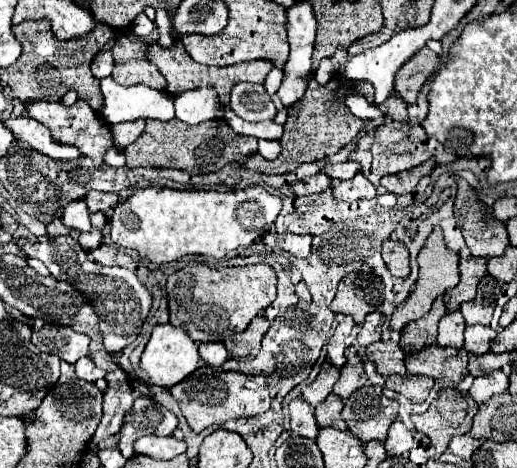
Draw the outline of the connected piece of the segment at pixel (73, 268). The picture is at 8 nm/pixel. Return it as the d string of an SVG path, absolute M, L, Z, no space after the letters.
M57 237L53 241L39 243L19 239L19 247L25 251L27 257L35 257L41 263L45 263L45 267L55 279L71 283L71 287L77 287L77 291L89 299L91 307L95 307L95 313L99 315L99 331L103 335L103 345L109 353L119 353L123 347L135 341L151 309L151 293L135 277L133 271L123 267L99 265L91 259L87 251L79 247L79 243L73 237Z

